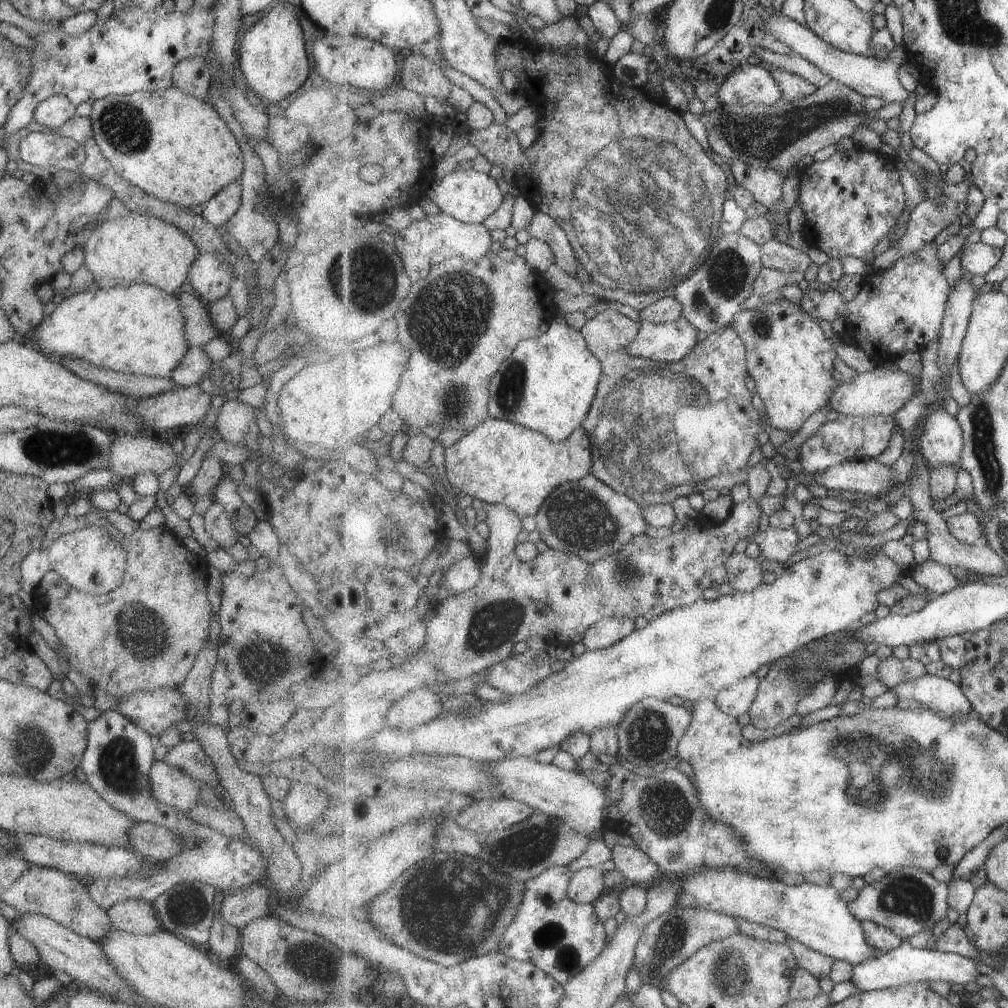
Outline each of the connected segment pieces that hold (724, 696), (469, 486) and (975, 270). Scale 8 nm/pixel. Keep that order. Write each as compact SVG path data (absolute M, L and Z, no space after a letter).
M750 675L748 678L722 690L716 697L717 703L724 712L735 717L742 716L753 707L760 691L761 679L756 675Z
M490 417L482 426L466 434L458 442L446 449L446 469L448 480L484 504L504 503L512 507L522 518L532 515L536 518L549 496L564 483L586 478L593 472L595 463L594 440L583 426L564 442L552 440L543 432L528 428L510 419Z
M982 242L974 243L962 252L962 268L969 275L987 275L1005 255L1005 249Z

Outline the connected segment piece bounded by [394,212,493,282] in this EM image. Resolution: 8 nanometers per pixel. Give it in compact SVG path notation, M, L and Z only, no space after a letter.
M448 213L428 215L403 229L395 239L395 245L405 260L412 280L418 282L430 276L435 264L457 255L468 260L482 258L490 251L492 231L484 223L465 223Z

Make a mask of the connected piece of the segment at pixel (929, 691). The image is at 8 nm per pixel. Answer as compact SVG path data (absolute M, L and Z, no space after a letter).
M928 672L924 676L901 684L895 688L902 704L916 700L944 717L970 717L975 714L973 702L965 689L952 680Z

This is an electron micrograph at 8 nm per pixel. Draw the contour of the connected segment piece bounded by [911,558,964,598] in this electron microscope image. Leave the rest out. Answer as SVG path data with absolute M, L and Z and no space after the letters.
M931 558L919 565L911 575L918 584L925 586L928 592L932 592L932 597L935 598L964 585L956 578L950 567Z

